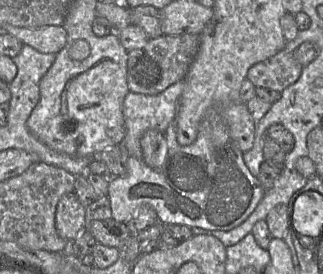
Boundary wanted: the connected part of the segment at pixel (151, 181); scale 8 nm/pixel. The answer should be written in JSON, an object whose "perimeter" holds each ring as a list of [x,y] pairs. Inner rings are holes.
{"perimeter":[[[214,105],[212,106],[206,113],[205,117],[203,118],[202,122],[199,126],[199,131],[196,140],[187,146],[181,146],[177,141],[177,127],[174,121],[167,127],[165,133],[165,138],[167,140],[168,145],[168,153],[165,160],[165,163],[161,170],[156,170],[151,167],[149,167],[141,158],[136,157],[129,157],[128,159],[128,171],[126,175],[120,176],[117,178],[113,178],[109,180],[109,187],[108,187],[108,195],[107,197],[110,200],[111,210],[112,210],[112,218],[119,222],[127,222],[138,211],[138,209],[142,205],[150,205],[157,213],[158,221],[165,226],[170,226],[173,224],[182,224],[186,225],[190,228],[193,227],[199,227],[206,230],[221,230],[221,231],[229,231],[233,228],[239,226],[242,222],[244,222],[247,217],[255,210],[256,206],[260,203],[260,201],[263,199],[266,191],[261,185],[258,178],[256,178],[254,175],[251,174],[250,170],[248,169],[247,165],[245,164],[243,160],[243,154],[238,147],[237,143],[231,138],[227,124],[223,118],[222,115],[222,108],[220,105]]]}

